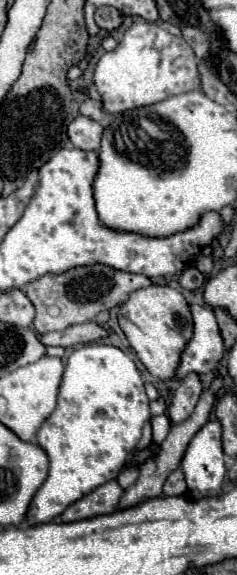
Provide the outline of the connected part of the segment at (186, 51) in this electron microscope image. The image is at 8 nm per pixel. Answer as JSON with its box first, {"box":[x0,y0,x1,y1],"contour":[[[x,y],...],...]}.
{"box":[94,21,198,113],"contour":[[[142,21],[128,27],[118,47],[106,51],[98,59],[94,67],[94,85],[102,97],[102,109],[106,113],[122,113],[198,89],[198,59],[182,37],[168,33],[158,23]]]}

